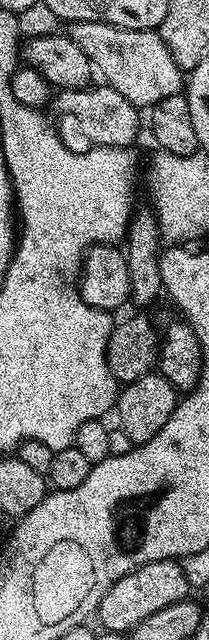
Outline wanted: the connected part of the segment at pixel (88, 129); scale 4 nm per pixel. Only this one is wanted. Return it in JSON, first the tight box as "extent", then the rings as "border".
{"extent":[51,84,143,152],"border":[[[93,84],[84,90],[63,90],[52,99],[51,110],[57,113],[55,125],[57,135],[63,140],[71,152],[82,152],[81,138],[90,147],[115,146],[129,148],[137,138],[141,126],[143,130],[142,111],[127,100],[127,96],[119,96],[115,88],[104,84]]]}

